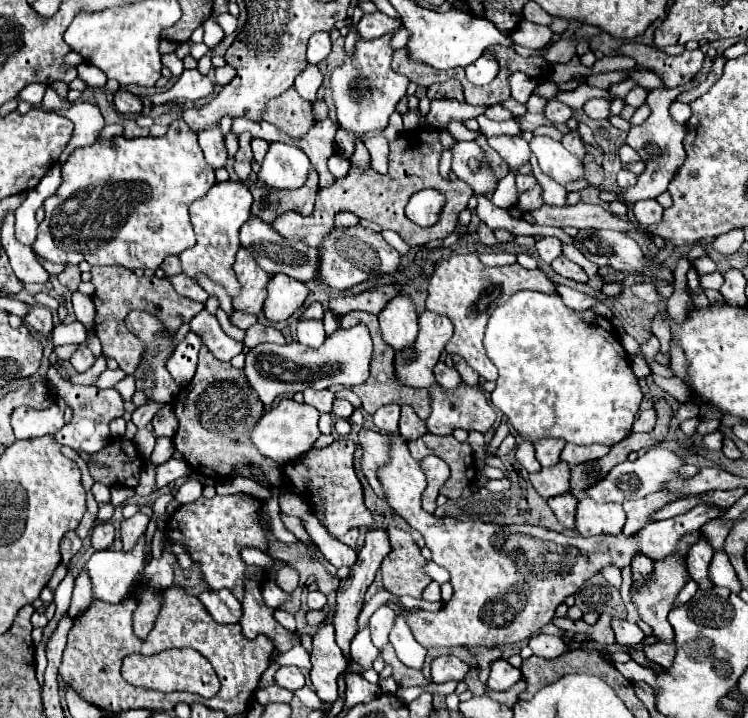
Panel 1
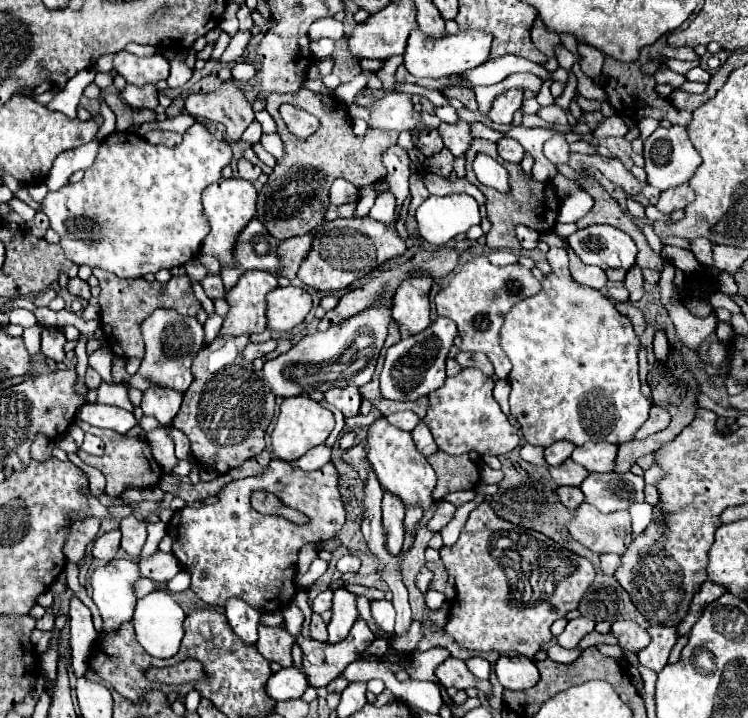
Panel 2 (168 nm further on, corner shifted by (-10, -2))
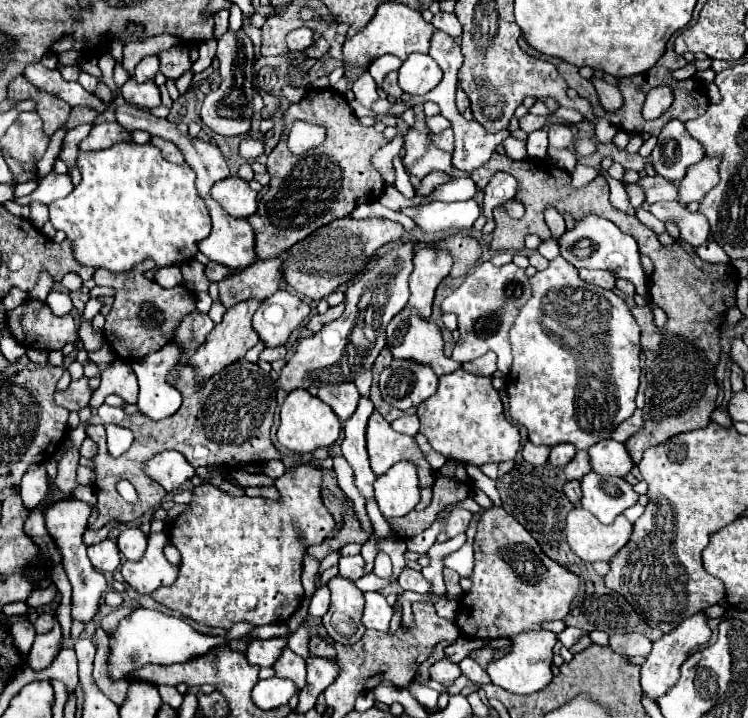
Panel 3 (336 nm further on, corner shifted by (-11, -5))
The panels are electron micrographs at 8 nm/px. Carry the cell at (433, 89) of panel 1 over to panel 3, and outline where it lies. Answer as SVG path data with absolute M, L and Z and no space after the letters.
M459 90L457 92L457 108L459 108L459 112L465 116L465 118L473 118L473 114L471 114L471 104L469 104L469 98L467 98L467 94L463 92L463 90Z

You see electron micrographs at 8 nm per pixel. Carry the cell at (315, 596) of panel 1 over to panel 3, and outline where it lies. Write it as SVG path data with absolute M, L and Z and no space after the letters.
M321 586L321 588L317 588L317 592L311 598L309 614L315 618L323 618L327 614L327 610L329 610L329 588Z

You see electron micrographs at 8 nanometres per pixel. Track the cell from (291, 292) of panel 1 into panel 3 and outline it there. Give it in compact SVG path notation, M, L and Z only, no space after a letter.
M277 290L257 308L253 326L265 346L281 346L307 316L309 304L287 290Z

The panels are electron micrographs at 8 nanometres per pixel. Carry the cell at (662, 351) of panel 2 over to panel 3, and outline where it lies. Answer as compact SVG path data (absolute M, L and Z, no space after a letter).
M587 216L575 224L573 230L565 232L561 236L561 256L571 262L575 268L589 268L589 270L609 270L617 278L631 280L635 284L636 293L645 297L647 304L652 307L654 322L659 328L663 328L667 321L666 314L658 307L653 306L648 293L645 272L641 266L641 254L639 246L633 240L633 236L621 232L613 222L599 218L599 216Z

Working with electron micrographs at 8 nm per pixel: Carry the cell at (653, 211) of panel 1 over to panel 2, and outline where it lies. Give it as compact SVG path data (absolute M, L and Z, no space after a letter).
M684 183L684 185L662 191L660 201L656 203L656 209L662 211L664 215L670 215L676 209L684 209L692 201L694 201L694 189L688 183Z

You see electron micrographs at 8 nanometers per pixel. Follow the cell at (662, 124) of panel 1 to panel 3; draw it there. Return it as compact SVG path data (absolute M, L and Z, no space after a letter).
M671 120L657 138L657 146L651 152L651 164L659 176L681 182L687 168L703 160L703 156L703 146L687 134L683 122Z

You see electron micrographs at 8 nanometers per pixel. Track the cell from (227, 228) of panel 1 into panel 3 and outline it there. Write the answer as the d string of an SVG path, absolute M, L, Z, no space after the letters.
M237 176L215 182L211 188L211 198L235 218L249 218L257 210L257 192Z

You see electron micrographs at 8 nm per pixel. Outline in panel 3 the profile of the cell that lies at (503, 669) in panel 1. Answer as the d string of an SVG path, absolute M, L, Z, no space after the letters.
M549 630L523 632L523 634L515 636L511 652L487 666L487 674L489 674L491 682L501 686L507 692L513 692L513 694L533 694L533 692L539 692L553 678L553 674L551 674L553 652L551 650L553 650L555 642L557 642L557 634L549 632Z

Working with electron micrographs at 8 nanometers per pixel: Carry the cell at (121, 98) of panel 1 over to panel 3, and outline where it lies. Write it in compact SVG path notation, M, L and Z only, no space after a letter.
M125 82L121 88L121 94L129 104L139 106L143 110L151 110L151 108L157 108L161 104L159 88L153 82L143 82L143 84Z

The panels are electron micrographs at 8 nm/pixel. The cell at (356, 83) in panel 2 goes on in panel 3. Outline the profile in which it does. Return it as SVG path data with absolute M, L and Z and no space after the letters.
M397 114L395 120L397 120L397 134L395 134L395 138L387 146L383 146L377 152L377 156L373 156L373 166L379 168L379 172L383 172L383 178L385 178L387 184L395 182L395 174L393 174L393 164L391 162L393 162L393 158L399 154L399 150L403 146L403 132L409 130L409 124L401 118L401 114Z

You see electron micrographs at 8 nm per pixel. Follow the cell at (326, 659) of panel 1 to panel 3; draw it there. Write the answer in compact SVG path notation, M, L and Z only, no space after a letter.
M335 576L329 580L331 590L331 606L323 616L323 626L331 640L339 644L355 644L363 634L365 626L361 622L363 616L363 592L343 576Z

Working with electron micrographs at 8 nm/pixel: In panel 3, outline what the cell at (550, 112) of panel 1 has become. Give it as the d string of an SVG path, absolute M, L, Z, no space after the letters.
M527 114L519 120L521 124L521 130L525 132L533 132L533 130L539 130L539 128L545 128L547 126L547 116L533 116L533 114Z

